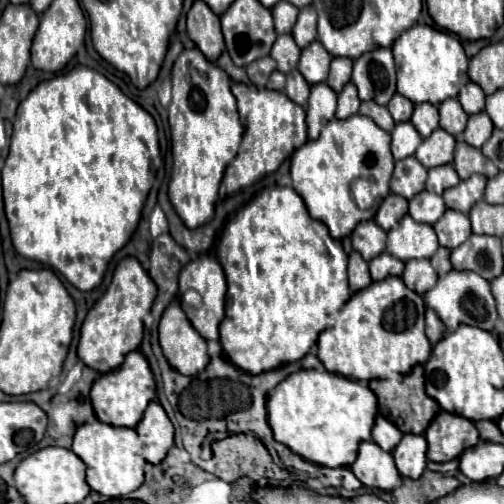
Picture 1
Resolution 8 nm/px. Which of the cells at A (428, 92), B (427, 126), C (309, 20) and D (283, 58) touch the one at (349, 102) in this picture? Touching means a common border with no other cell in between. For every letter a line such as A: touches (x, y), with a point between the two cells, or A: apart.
A: apart
B: apart
C: apart
D: apart

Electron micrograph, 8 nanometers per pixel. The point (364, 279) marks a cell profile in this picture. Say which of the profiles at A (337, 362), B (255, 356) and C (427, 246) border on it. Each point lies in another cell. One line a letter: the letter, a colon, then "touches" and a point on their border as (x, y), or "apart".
A: touches (361, 289)
B: touches (346, 273)
C: apart

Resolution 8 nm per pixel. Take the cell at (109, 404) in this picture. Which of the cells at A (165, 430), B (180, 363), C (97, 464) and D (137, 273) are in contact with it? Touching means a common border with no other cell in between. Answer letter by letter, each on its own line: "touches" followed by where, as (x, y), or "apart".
A: touches (143, 412)
B: apart
C: touches (113, 425)
D: touches (121, 365)

